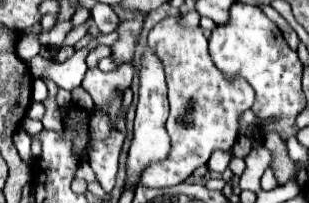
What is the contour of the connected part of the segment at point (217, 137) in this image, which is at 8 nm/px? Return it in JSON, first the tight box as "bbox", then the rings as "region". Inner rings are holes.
{"bbox":[141,17,255,187],"region":[[[167,17],[159,21],[151,31],[149,31],[149,43],[161,57],[165,65],[165,75],[167,75],[167,87],[169,87],[169,119],[167,119],[167,133],[171,137],[171,153],[167,155],[165,161],[159,161],[155,165],[149,165],[143,171],[141,185],[143,187],[169,187],[169,185],[179,185],[183,183],[197,167],[205,165],[211,157],[213,151],[231,151],[233,145],[237,143],[239,135],[239,119],[243,111],[251,109],[255,93],[247,81],[239,77],[227,77],[225,73],[219,73],[215,63],[211,61],[209,49],[207,49],[207,37],[203,35],[201,27],[195,29],[181,29],[175,21],[175,17]]]}

